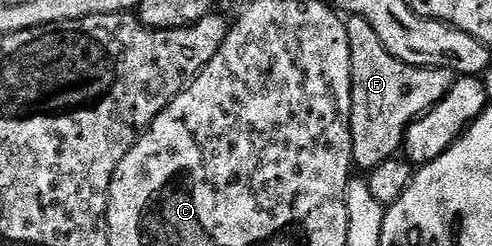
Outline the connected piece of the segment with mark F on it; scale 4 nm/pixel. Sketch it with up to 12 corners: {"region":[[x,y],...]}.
{"region":[[348,16],[352,162],[377,168],[457,80]]}

